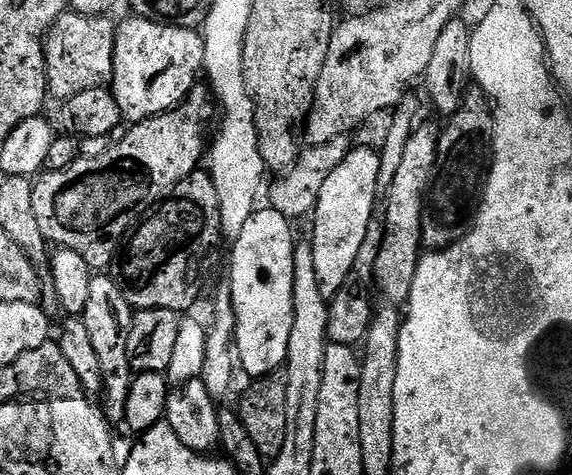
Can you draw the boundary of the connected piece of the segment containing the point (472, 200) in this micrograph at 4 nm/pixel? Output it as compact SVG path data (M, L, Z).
M478 89L468 90L463 105L453 117L451 128L442 132L439 154L431 186L423 200L423 220L421 221L422 250L427 253L443 253L454 248L475 227L475 216L479 214L479 204L483 202L483 191L491 176L493 141L491 132L495 129L493 107L486 95Z

